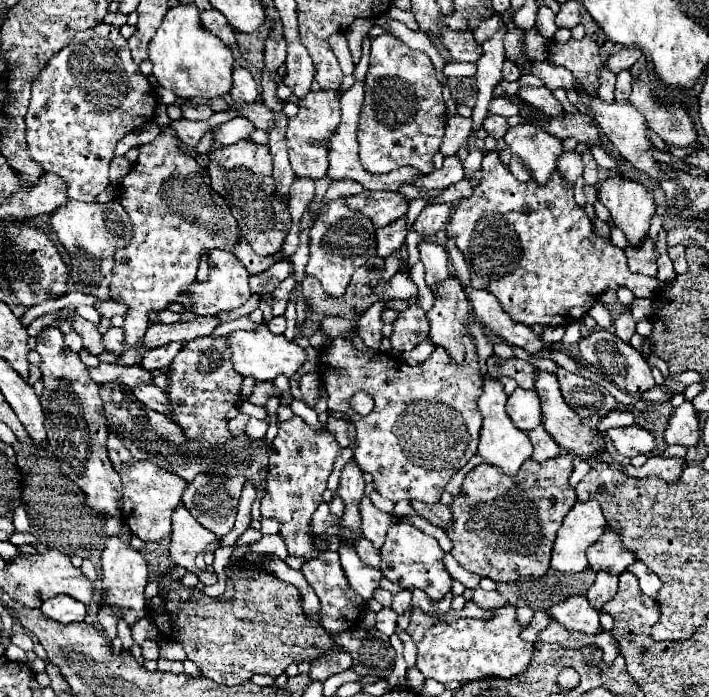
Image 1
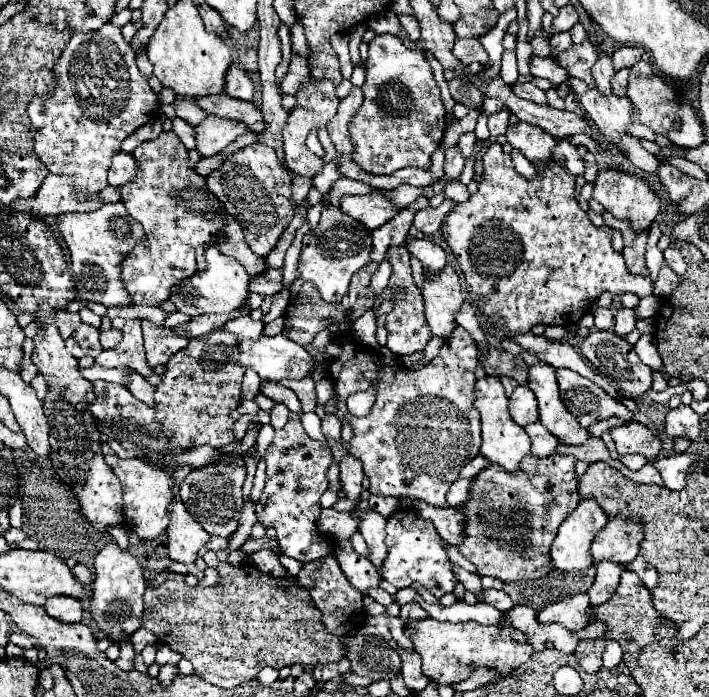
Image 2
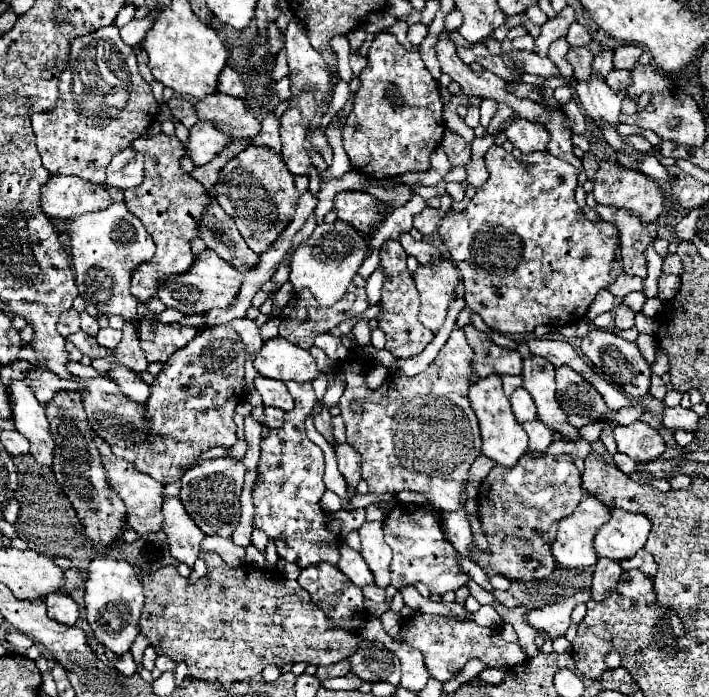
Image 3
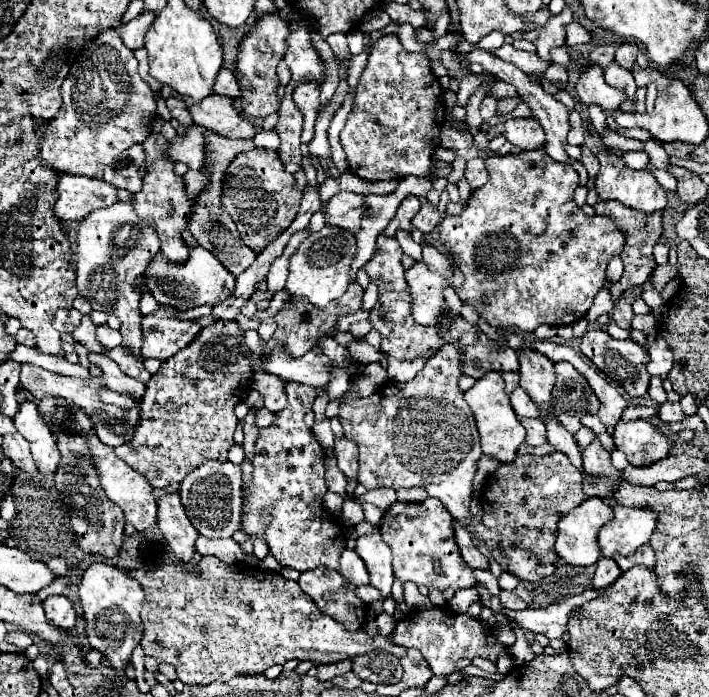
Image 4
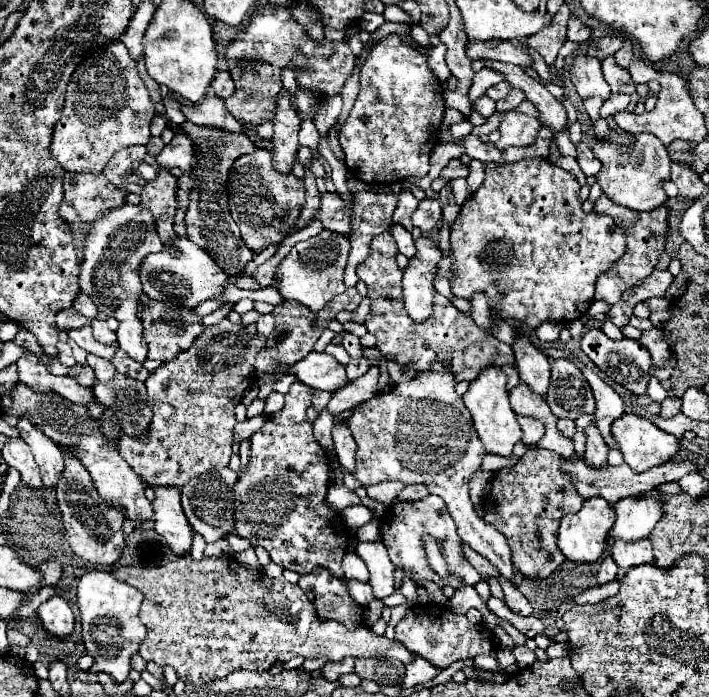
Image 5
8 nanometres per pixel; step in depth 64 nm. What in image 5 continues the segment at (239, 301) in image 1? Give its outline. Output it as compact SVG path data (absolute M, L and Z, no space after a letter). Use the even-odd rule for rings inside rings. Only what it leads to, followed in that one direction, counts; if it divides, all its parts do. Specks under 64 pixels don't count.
M178 238L174 244L182 254L178 258L170 256L170 246L164 244L164 250L158 254L150 254L144 258L140 270L142 270L142 286L144 292L152 300L160 302L172 302L180 304L184 308L194 308L206 300L222 298L224 290L228 288L228 274L204 252L198 244L190 244L188 238Z

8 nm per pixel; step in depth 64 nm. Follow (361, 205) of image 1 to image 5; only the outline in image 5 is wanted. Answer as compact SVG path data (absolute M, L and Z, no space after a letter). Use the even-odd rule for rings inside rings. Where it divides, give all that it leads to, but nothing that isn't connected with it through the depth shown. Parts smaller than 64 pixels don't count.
M324 192L316 218L322 220L322 226L326 230L346 236L350 236L352 232L352 204L344 202L342 196L336 192Z

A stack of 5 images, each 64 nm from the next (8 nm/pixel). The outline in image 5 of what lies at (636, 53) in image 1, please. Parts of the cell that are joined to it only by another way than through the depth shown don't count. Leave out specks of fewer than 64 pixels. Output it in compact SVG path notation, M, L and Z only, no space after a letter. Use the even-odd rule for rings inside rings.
M624 40L622 48L614 54L614 58L616 58L616 62L618 62L622 68L628 68L630 62L632 62L632 58L634 58L634 44L632 44L630 40Z

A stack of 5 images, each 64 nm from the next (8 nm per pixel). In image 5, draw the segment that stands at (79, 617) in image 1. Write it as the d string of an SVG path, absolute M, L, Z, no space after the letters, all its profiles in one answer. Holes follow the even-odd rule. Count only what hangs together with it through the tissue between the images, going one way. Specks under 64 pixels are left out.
M52 596L48 602L44 602L38 608L38 616L44 622L44 630L50 632L52 636L66 638L74 630L74 622L76 622L74 612L70 604L60 596Z

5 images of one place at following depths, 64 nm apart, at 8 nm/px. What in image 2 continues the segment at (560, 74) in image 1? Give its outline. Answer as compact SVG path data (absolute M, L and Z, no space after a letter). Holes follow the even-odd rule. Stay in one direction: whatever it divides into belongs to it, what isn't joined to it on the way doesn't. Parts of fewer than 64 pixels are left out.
M532 58L530 60L530 74L532 76L538 76L538 78L546 78L550 80L556 88L562 84L562 82L568 82L570 76L568 72L554 60L554 58Z

